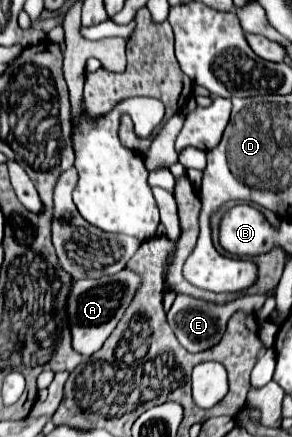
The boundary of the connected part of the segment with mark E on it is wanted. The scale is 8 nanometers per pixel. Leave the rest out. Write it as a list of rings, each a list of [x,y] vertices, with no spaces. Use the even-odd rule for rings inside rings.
[[[177,294],[171,310],[167,312],[167,322],[169,326],[173,328],[177,340],[185,346],[185,350],[189,352],[203,352],[211,346],[215,346],[219,342],[219,338],[223,336],[225,332],[225,324],[227,320],[231,318],[231,314],[239,308],[247,310],[247,312],[257,312],[259,306],[263,306],[267,296],[253,296],[253,294],[245,294],[245,296],[239,296],[237,300],[233,302],[227,302],[227,304],[215,304],[215,302],[207,302],[207,300],[199,300],[199,298],[193,298],[193,296],[187,296],[187,294]]]

